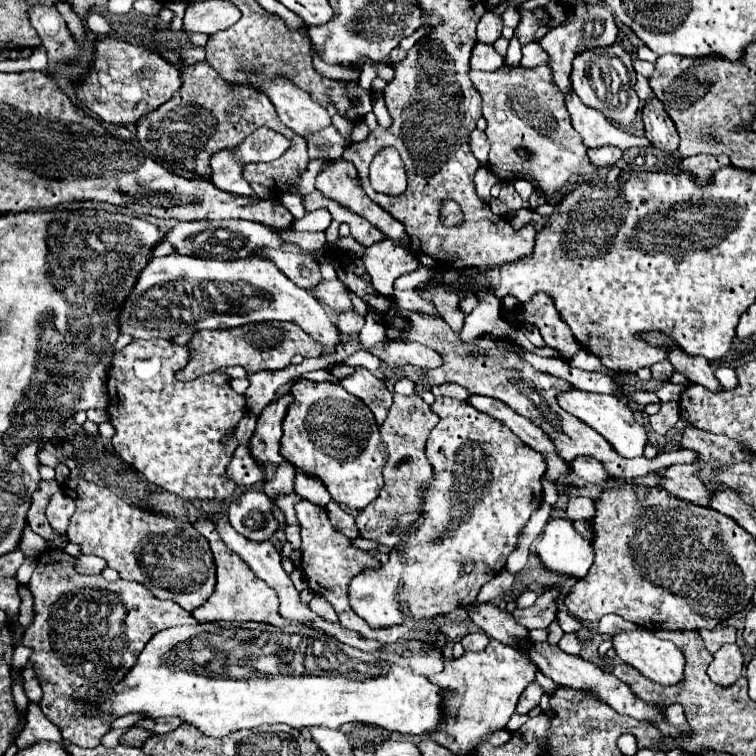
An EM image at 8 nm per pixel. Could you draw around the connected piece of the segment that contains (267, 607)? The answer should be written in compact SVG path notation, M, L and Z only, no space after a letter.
M202 516L194 522L194 528L210 542L214 562L216 562L216 590L214 594L192 614L198 622L214 622L214 620L230 620L230 622L264 622L272 626L298 626L296 622L284 622L284 618L278 614L278 596L274 590L256 578L256 574L242 562L242 558L226 548L226 544L220 540L216 532L216 524L210 520L210 516Z

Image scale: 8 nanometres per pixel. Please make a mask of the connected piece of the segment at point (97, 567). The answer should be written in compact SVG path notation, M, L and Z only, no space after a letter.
M80 556L76 560L76 570L80 574L102 574L104 568L106 568L106 560L102 562L102 558L98 556Z

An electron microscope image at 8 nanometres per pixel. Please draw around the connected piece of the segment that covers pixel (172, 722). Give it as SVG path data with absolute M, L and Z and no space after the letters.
M158 718L158 720L140 720L136 726L142 726L142 728L150 728L154 734L166 734L174 728L178 728L182 722L182 718Z

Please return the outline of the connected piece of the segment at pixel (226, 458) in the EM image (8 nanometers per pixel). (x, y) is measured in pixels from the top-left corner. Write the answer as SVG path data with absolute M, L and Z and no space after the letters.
M132 340L126 348L118 350L112 358L110 378L108 378L108 416L116 434L112 438L116 454L142 472L152 484L180 496L182 500L226 500L234 494L236 484L226 476L226 468L238 448L232 438L234 428L246 414L246 400L230 388L230 376L222 372L204 374L192 382L176 380L176 366L190 360L188 346L176 346L172 340Z

